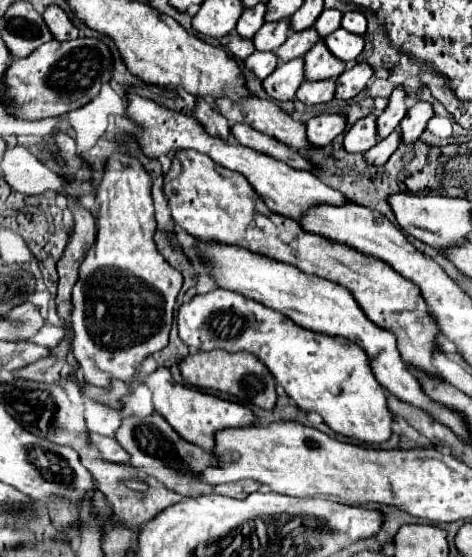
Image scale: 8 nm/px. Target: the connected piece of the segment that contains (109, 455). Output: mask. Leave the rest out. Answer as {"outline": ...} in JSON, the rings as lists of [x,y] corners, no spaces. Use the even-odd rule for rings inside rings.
{"outline":[[[88,433],[88,441],[92,441],[92,445],[96,445],[96,449],[100,451],[100,455],[106,461],[128,463],[128,453],[120,447],[120,443],[114,437],[104,437],[104,435],[98,435],[98,433]]]}

